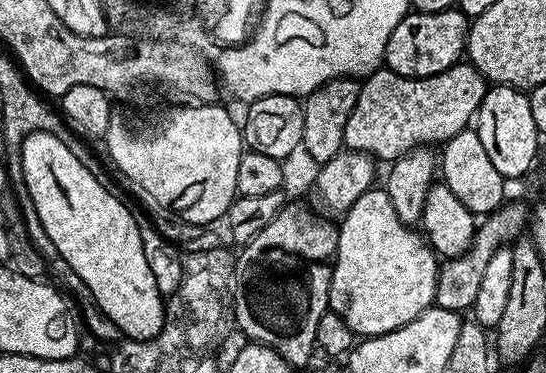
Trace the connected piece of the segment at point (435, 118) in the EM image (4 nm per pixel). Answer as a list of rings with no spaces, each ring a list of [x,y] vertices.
[[[470,61],[454,63],[449,69],[424,79],[410,79],[386,69],[376,69],[362,80],[357,105],[353,105],[349,121],[345,121],[344,148],[348,151],[363,151],[379,161],[394,161],[419,147],[442,145],[452,139],[458,131],[468,130],[470,123],[467,122],[470,119],[472,122],[478,116],[479,106],[488,86],[488,80],[483,78]]]

